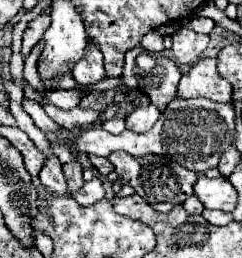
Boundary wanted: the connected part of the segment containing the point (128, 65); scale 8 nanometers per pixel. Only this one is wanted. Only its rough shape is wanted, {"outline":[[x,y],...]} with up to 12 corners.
{"outline":[[161,52],[125,54],[123,86],[159,110],[177,94],[181,70]]}

